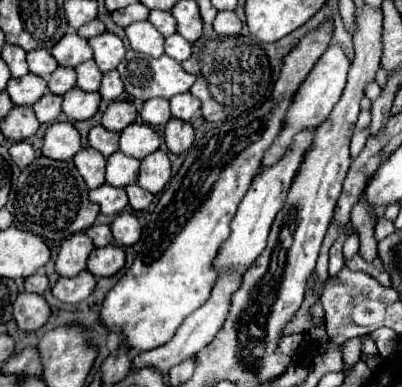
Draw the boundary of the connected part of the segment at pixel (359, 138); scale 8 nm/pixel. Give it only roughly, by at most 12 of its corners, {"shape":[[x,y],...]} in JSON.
{"shape":[[370,127],[353,134],[352,152],[356,158],[370,136]]}

